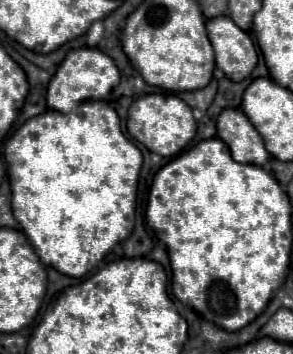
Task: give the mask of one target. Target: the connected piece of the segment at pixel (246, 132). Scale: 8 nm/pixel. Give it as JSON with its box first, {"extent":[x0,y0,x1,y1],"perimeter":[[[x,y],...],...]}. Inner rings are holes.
{"extent":[217,108,271,165],"perimeter":[[[240,108],[221,111],[217,119],[217,137],[229,145],[233,159],[239,163],[263,165],[271,157],[261,135]]]}

